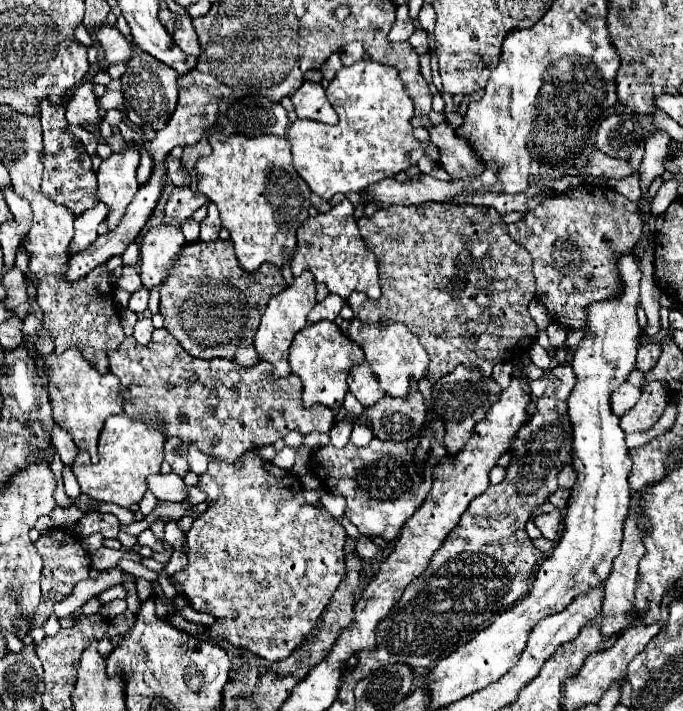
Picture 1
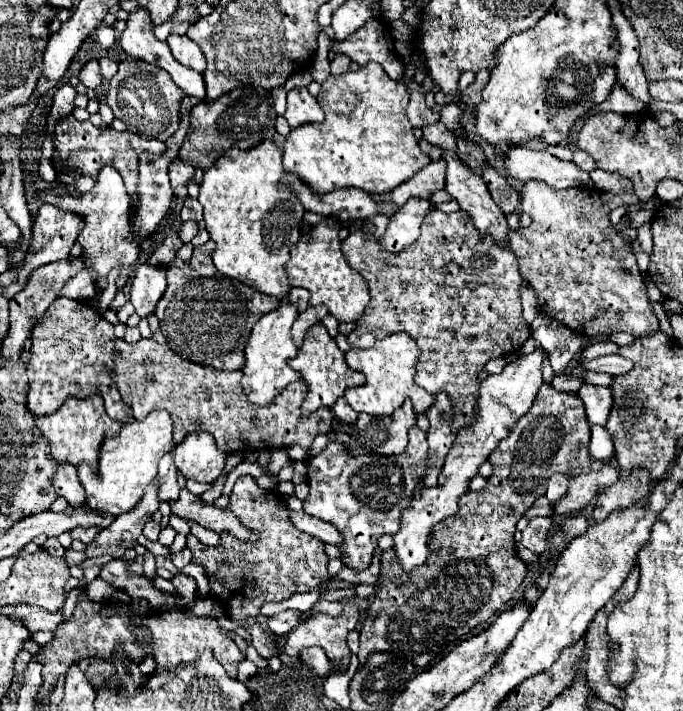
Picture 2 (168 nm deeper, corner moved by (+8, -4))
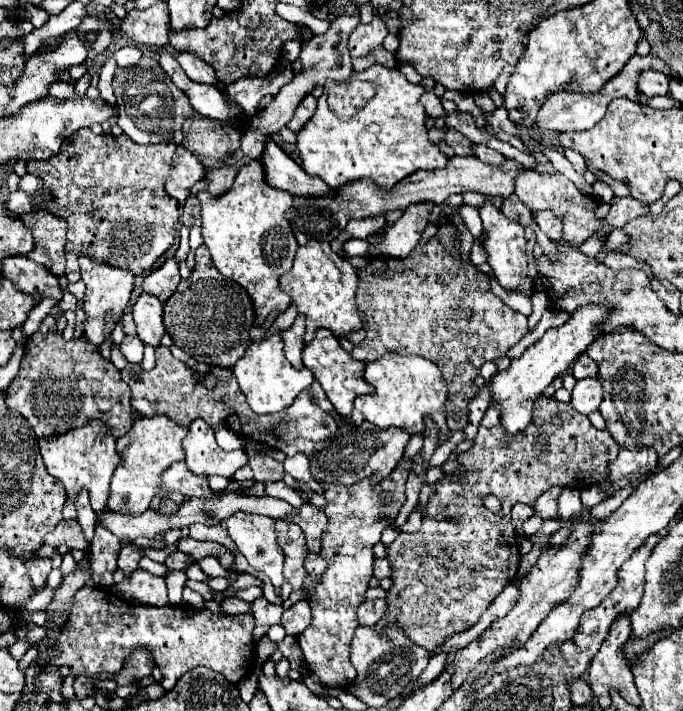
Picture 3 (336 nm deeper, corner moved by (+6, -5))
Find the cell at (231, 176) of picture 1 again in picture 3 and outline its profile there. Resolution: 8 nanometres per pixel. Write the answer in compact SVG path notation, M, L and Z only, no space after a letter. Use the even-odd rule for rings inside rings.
M250 161L238 169L228 193L212 197L208 191L200 191L198 199L202 201L202 239L210 251L212 263L224 277L246 289L254 303L254 325L262 327L274 309L284 313L292 303L278 287L280 275L290 271L298 249L298 241L284 217L284 211L292 207L292 197L286 191L266 185L262 163Z

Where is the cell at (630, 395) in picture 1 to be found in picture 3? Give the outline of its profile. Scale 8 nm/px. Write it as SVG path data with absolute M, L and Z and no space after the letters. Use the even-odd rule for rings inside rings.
M588 377L588 379L580 379L576 383L576 387L572 389L572 401L570 405L578 411L578 413L592 413L598 411L602 403L602 385L596 377Z

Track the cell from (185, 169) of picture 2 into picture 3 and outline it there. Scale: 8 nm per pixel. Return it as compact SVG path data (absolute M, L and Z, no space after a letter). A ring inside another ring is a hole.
M178 145L176 153L174 153L172 173L166 179L166 193L170 197L178 199L180 203L184 203L186 197L190 195L190 189L194 187L194 183L204 179L204 175L206 175L204 165L190 151L186 151L182 145Z

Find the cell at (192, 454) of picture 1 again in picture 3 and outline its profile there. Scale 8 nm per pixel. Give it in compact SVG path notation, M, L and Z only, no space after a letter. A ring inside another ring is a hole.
M202 419L190 423L190 431L184 437L186 465L196 475L224 475L232 477L240 467L248 465L244 449L226 453L216 445L214 431Z

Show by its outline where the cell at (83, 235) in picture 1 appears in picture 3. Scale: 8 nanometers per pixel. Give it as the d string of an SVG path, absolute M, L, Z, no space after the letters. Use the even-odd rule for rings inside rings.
M38 211L24 215L22 223L32 231L36 241L36 249L28 259L44 265L52 275L60 277L66 269L66 221L46 211Z

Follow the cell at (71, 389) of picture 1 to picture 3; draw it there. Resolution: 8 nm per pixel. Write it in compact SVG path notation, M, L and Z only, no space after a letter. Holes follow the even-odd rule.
M92 421L80 429L68 431L54 439L40 439L40 453L48 473L66 487L68 499L74 503L78 493L86 489L90 493L92 509L98 513L106 507L110 495L110 479L120 463L120 455L116 453L114 441L116 439L106 433L106 427L100 421Z

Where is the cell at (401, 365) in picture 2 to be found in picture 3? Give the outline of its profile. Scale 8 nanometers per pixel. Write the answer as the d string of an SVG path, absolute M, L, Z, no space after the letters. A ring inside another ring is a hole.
M386 353L378 361L366 363L364 379L372 387L376 387L372 395L360 395L354 401L354 407L366 417L366 421L382 429L402 427L410 435L416 435L424 429L424 417L430 417L440 429L440 443L444 443L450 437L450 431L446 425L446 413L444 413L448 391L438 367L434 367L432 361L426 361L416 355L400 357L396 353Z

